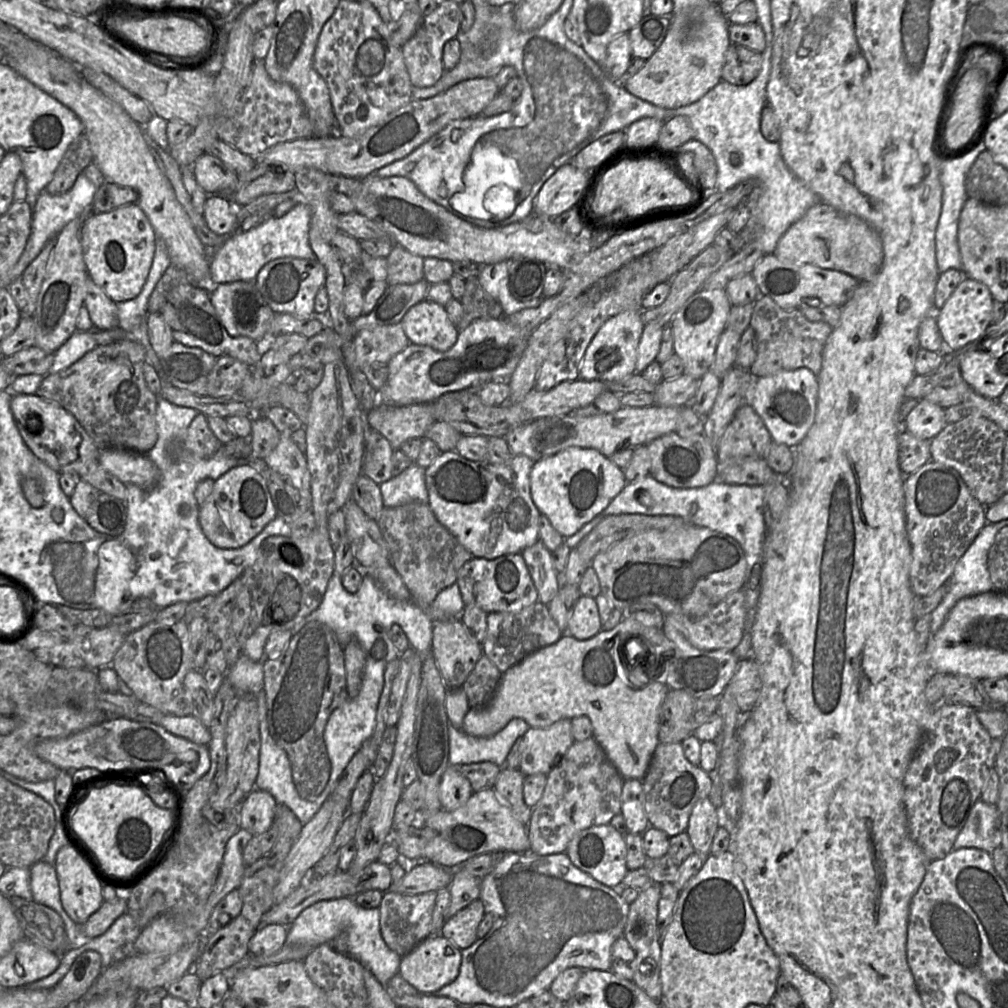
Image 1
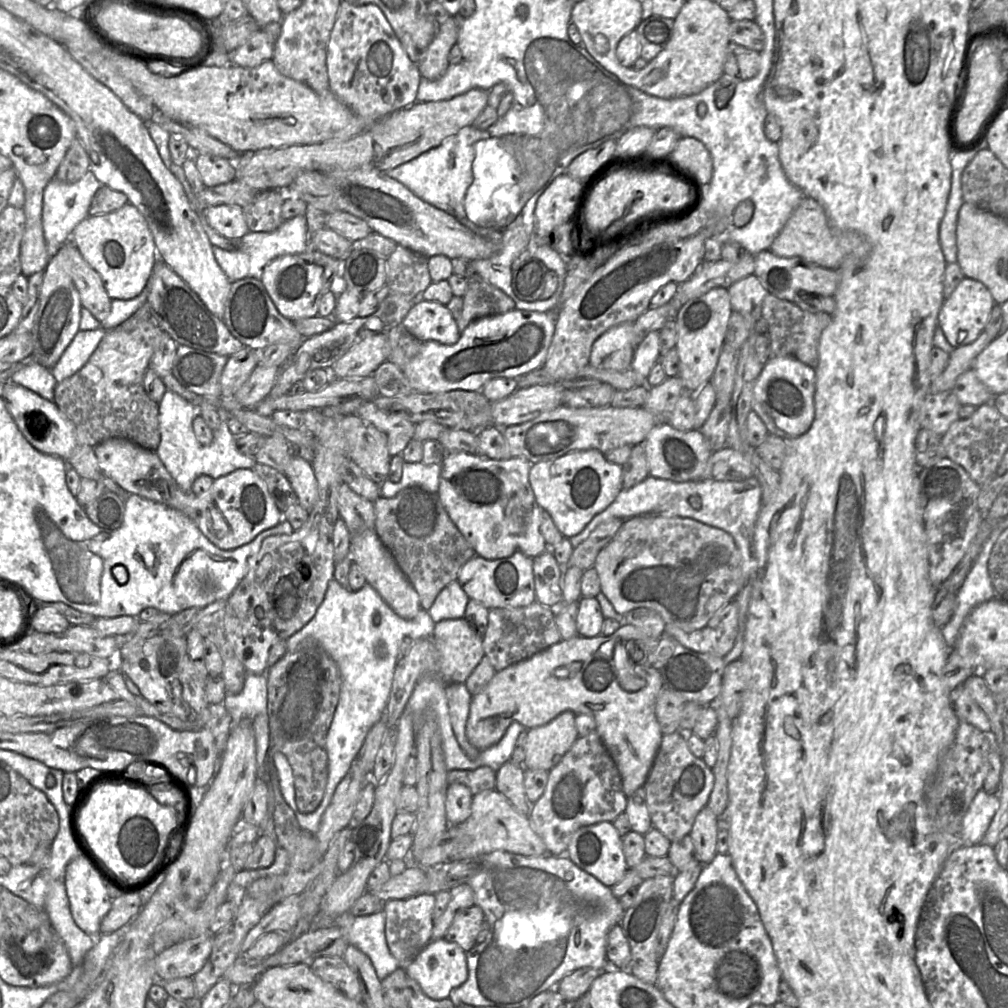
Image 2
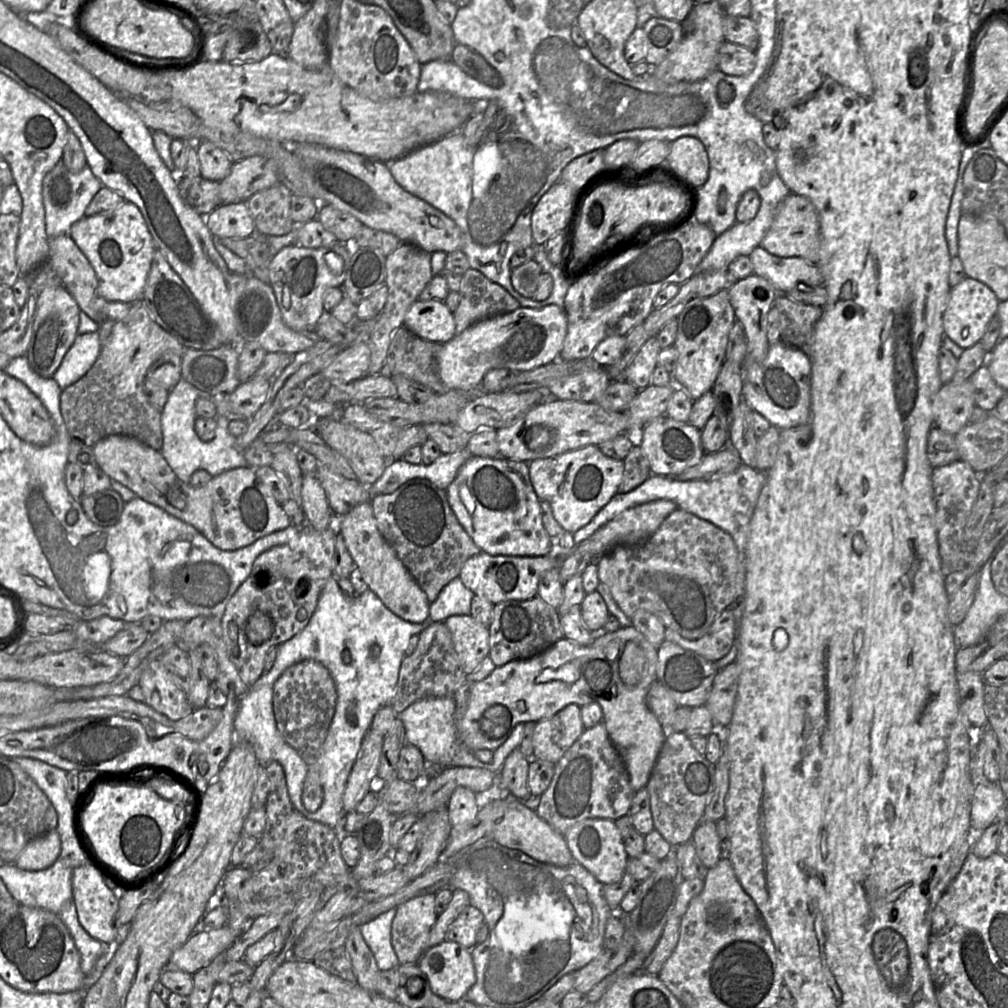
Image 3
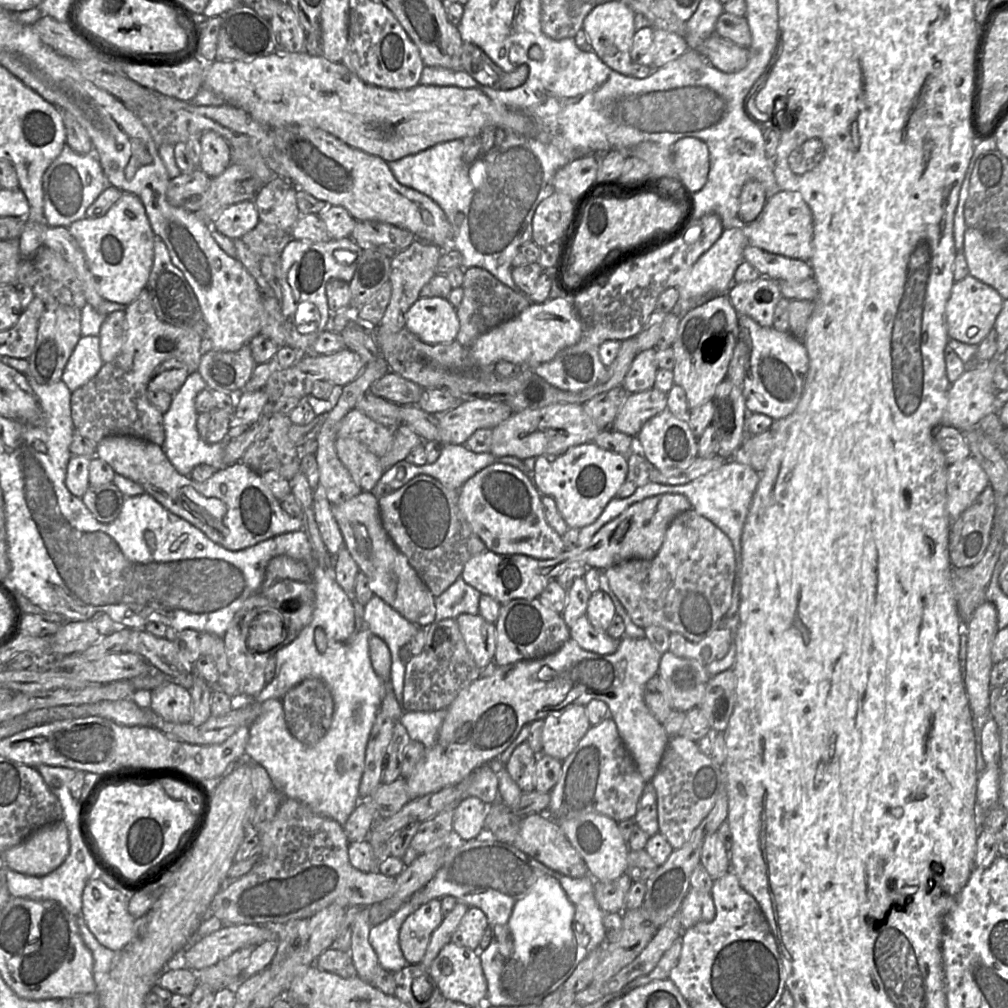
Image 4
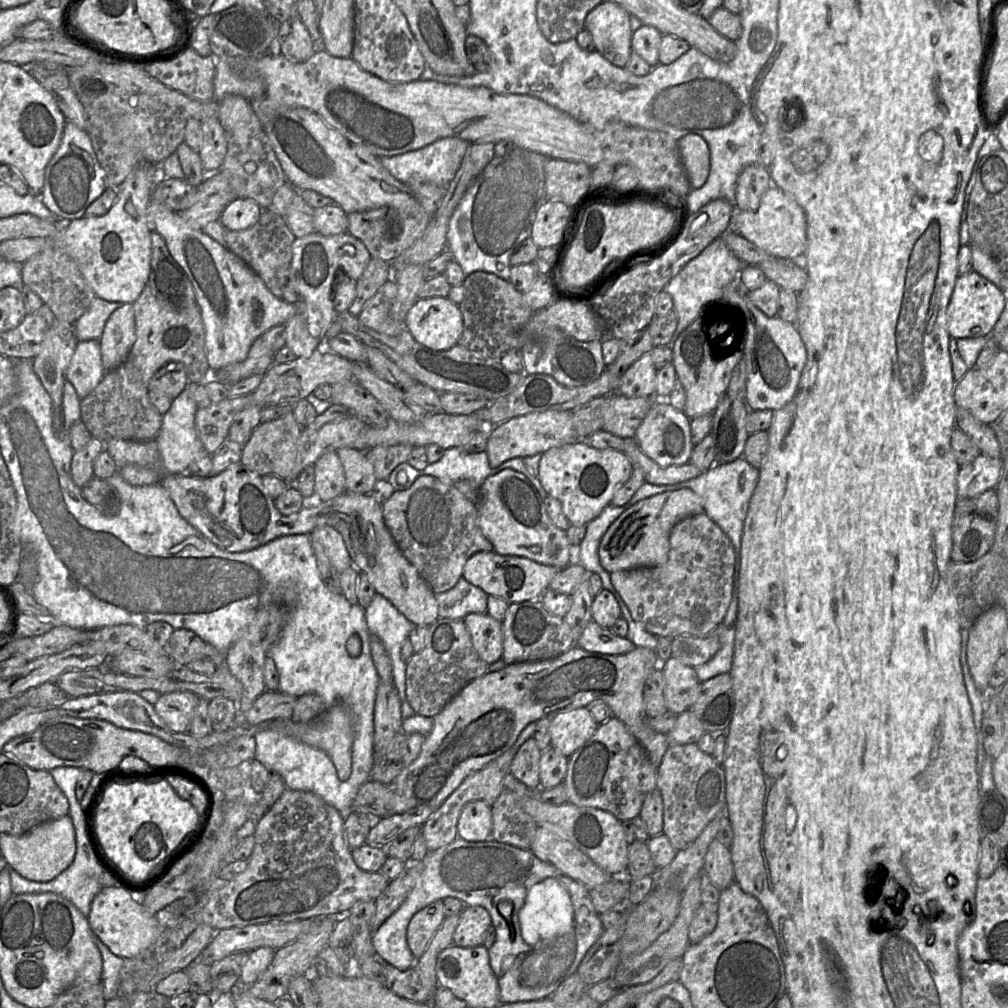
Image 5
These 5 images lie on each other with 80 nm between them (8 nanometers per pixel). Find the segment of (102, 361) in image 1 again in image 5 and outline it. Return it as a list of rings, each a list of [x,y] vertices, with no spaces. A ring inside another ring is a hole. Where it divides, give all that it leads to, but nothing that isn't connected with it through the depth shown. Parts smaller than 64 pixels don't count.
[[[147,285],[133,302],[136,340],[127,358],[115,369],[106,372],[85,398],[80,400],[80,419],[90,434],[103,442],[110,439],[149,441],[155,440],[162,424],[162,416],[148,399],[148,384],[154,373],[168,362],[180,362],[186,368],[188,382],[205,385],[217,381],[209,367],[205,351],[205,331],[198,305],[175,312],[165,308]]]

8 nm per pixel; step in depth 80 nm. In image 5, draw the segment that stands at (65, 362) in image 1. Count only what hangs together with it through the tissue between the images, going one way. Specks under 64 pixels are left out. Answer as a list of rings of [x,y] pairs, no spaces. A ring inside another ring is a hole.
[[[97,340],[78,342],[65,376],[65,379],[73,385],[78,398],[82,400],[93,391],[104,374],[100,342]]]

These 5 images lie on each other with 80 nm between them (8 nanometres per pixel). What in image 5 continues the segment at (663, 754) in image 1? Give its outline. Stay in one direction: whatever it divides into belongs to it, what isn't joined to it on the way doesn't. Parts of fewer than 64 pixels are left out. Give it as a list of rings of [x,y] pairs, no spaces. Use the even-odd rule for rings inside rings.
[[[696,743],[682,744],[682,745],[669,745],[666,750],[662,761],[657,768],[657,781],[656,789],[658,789],[662,796],[663,801],[663,831],[662,833],[669,839],[673,848],[678,852],[687,848],[704,830],[710,821],[715,817],[723,815],[726,810],[726,800],[725,800],[725,775],[722,765],[714,762],[711,755],[702,752],[696,745]]]

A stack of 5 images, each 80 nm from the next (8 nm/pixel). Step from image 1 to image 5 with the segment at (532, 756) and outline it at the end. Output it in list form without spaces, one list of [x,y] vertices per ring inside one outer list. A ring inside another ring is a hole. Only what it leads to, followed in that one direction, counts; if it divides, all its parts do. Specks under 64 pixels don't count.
[[[587,707],[558,713],[551,718],[550,746],[569,758],[593,736],[598,726]]]

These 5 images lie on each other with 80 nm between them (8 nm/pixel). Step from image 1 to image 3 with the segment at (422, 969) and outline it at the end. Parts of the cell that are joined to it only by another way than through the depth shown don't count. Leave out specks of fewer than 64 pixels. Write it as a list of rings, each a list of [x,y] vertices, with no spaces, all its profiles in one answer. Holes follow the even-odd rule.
[[[445,940],[427,949],[418,966],[426,974],[433,993],[447,1001],[465,998],[476,982],[470,950],[453,941]]]

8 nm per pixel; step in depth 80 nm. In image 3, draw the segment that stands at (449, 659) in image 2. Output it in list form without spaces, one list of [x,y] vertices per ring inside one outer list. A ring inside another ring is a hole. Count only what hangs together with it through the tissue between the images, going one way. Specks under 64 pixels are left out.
[[[454,615],[443,621],[448,627],[463,671],[471,675],[489,653],[489,629],[470,615]]]

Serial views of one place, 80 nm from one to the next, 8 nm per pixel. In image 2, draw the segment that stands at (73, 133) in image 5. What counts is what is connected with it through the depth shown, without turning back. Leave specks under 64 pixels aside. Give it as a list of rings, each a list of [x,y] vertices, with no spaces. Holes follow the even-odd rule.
[[[90,169],[75,183],[66,184],[53,178],[46,185],[42,201],[42,228],[50,256],[70,239],[76,225],[89,216],[92,198],[101,185]]]

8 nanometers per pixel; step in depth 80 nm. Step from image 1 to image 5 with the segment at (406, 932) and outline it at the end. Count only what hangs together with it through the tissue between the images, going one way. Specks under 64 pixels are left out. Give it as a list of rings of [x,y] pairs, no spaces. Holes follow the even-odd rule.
[[[435,901],[410,920],[407,928],[407,943],[416,960],[426,951],[433,935],[446,918],[443,901]]]

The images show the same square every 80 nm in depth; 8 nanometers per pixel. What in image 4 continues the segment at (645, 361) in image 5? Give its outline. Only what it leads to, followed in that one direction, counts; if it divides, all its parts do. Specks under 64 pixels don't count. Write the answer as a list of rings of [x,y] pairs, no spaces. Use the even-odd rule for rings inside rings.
[[[650,348],[639,352],[633,359],[622,382],[623,388],[630,393],[646,391],[654,387],[659,366],[656,361],[656,349]]]

